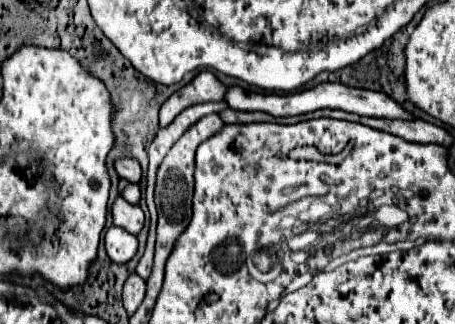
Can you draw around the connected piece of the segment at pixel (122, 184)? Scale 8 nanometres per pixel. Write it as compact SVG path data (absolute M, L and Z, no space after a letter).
M119 179L119 195L135 205L139 201L139 197L141 197L141 191L139 191L137 183L131 183L127 179Z

